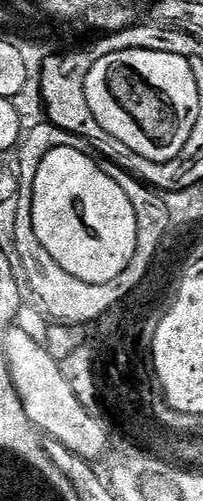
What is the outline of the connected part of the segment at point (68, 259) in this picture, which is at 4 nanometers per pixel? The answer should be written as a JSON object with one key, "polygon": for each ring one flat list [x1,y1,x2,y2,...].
{"polygon":[[59,147,43,157,34,181,33,223,43,249,51,253,62,271,84,283,115,280,135,255,136,219,127,194,106,175,92,154,79,149]]}

